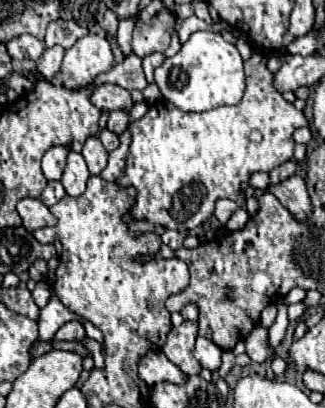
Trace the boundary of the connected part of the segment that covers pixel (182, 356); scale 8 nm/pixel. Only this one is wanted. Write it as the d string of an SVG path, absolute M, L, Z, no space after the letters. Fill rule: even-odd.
M185 320L181 326L173 328L167 336L167 342L163 346L165 356L181 368L181 372L193 376L201 372L201 364L193 356L195 350L195 338L197 338L197 322Z

